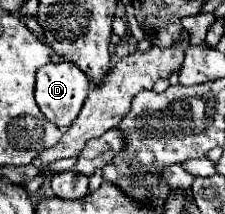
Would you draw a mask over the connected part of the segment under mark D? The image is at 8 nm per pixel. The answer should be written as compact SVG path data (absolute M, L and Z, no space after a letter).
M50 62L42 66L36 74L36 102L42 114L54 122L60 130L66 130L82 110L82 104L90 92L88 78L72 62Z

